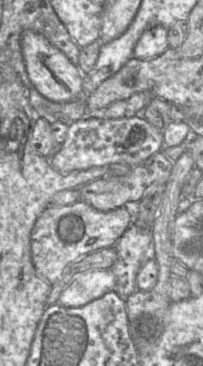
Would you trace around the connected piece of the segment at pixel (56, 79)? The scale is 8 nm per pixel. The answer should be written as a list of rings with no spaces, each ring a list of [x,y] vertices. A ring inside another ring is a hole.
[[[32,30],[22,32],[20,43],[28,78],[42,96],[60,103],[78,98],[82,92],[83,79],[78,68],[59,49],[51,45],[42,33]]]

